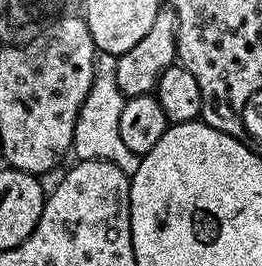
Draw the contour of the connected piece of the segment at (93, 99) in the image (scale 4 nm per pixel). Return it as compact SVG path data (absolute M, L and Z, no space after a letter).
M99 53L98 61L94 63L92 88L88 88L88 96L84 96L84 104L76 116L72 152L79 161L92 159L117 164L122 172L132 176L139 167L139 155L122 149L122 141L117 132L120 112L124 112L127 100L126 95L120 92L120 84L116 84L117 63L115 55Z

